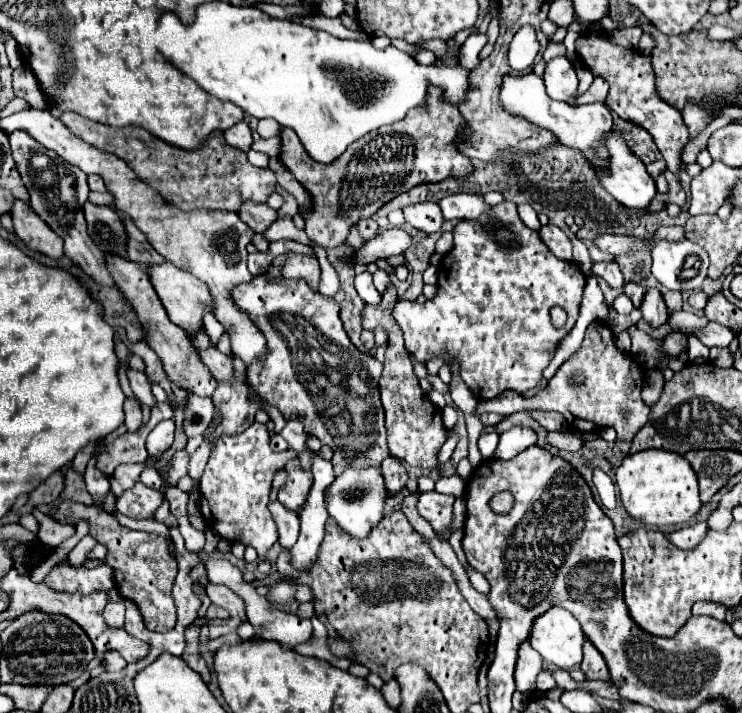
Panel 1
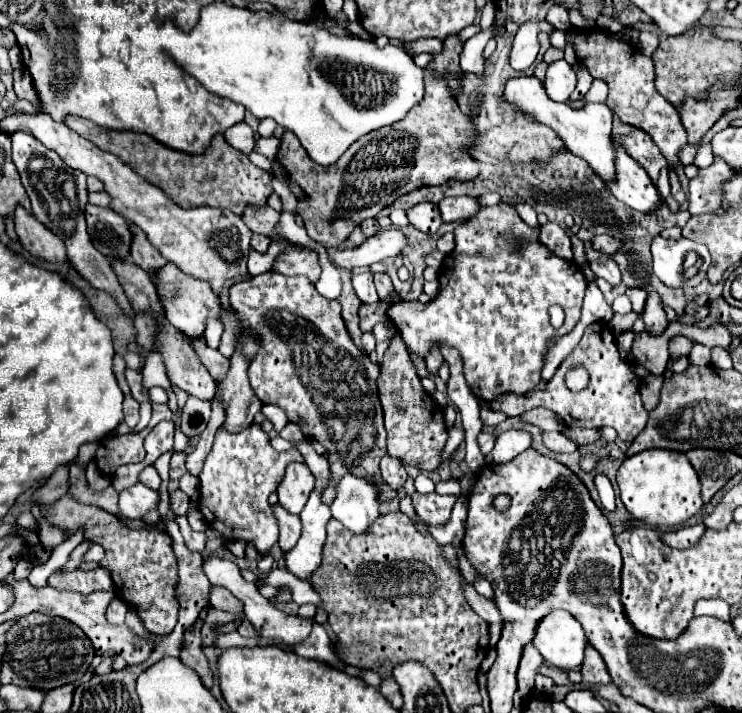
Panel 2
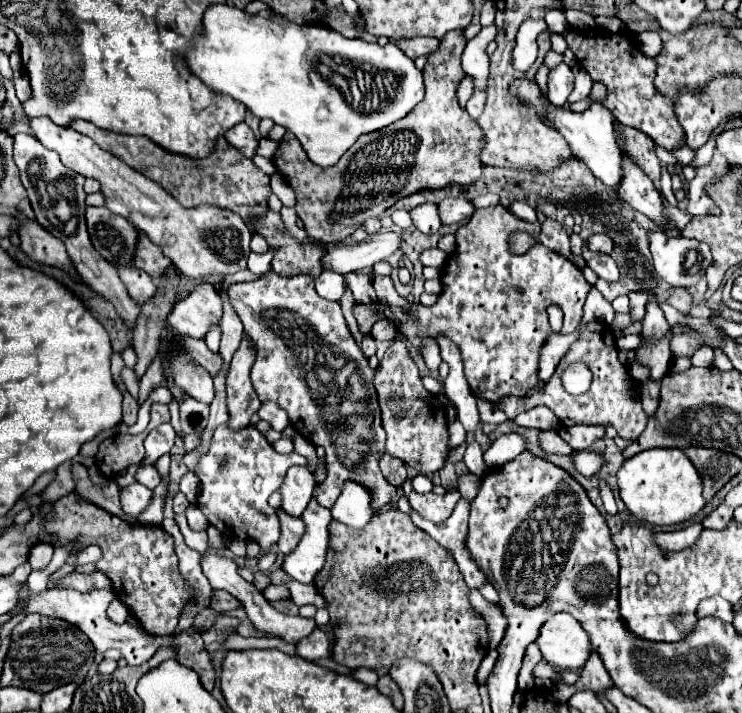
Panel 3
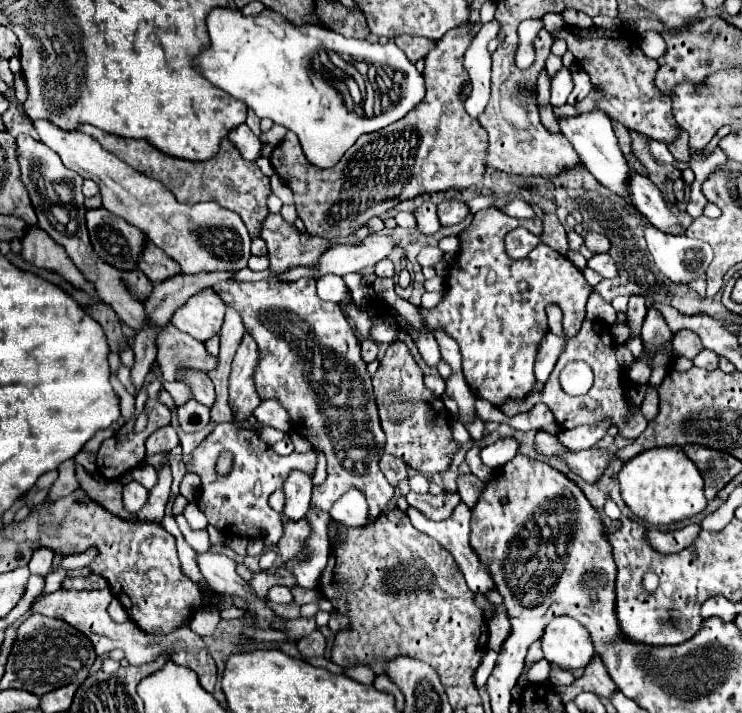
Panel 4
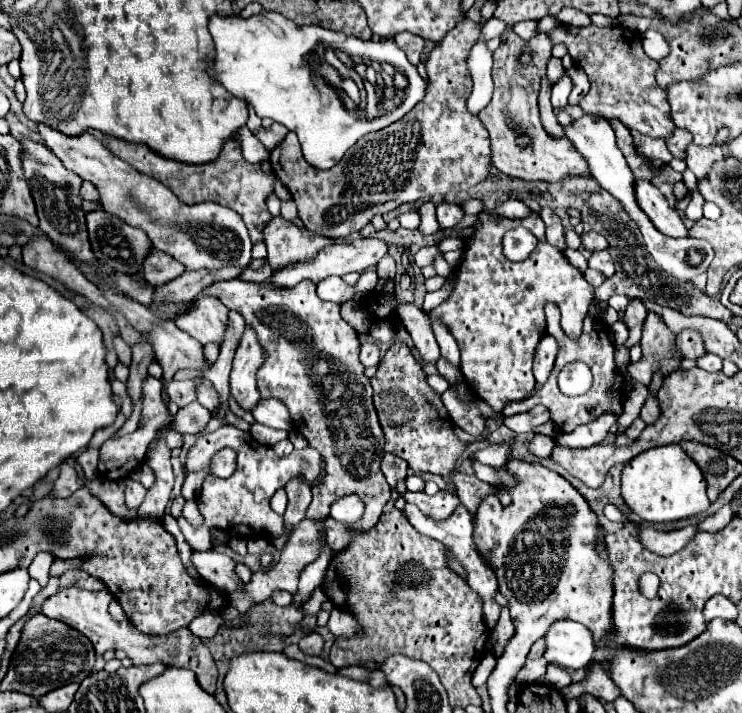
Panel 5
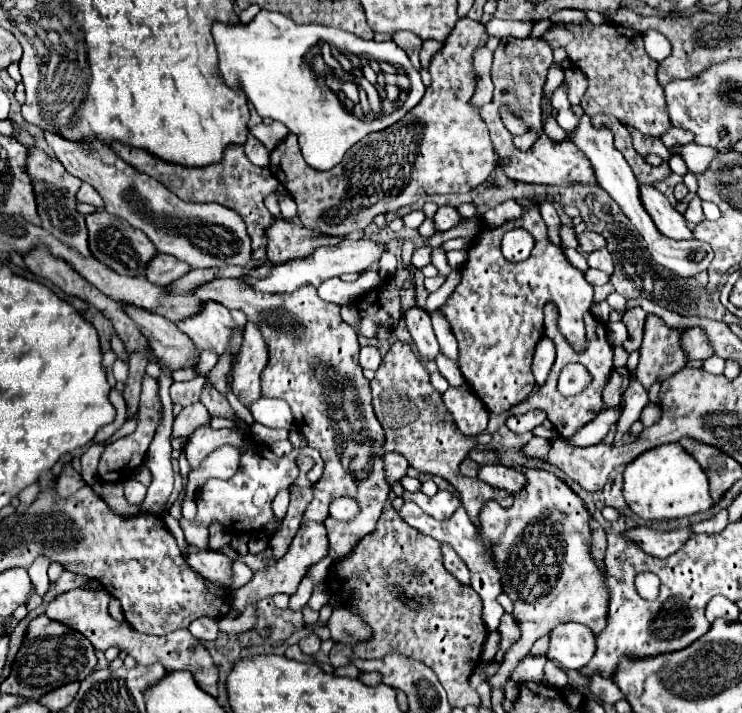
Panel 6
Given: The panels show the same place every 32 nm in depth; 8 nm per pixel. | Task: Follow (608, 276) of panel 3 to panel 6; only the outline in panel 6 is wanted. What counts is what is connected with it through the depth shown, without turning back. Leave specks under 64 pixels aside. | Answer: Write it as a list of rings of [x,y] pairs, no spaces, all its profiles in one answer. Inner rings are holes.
[[[600,248],[600,250],[594,250],[590,256],[588,256],[588,264],[590,268],[598,268],[606,274],[612,274],[614,272],[614,262],[612,262],[612,256],[606,248]]]

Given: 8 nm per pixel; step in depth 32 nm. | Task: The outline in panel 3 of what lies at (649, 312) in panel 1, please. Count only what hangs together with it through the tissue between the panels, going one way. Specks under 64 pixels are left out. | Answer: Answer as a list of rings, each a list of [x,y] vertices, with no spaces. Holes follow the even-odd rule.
[[[650,296],[648,304],[646,304],[646,314],[644,314],[642,324],[644,324],[642,336],[646,336],[646,338],[662,338],[670,330],[668,322],[664,318],[664,312],[660,310],[658,300],[654,296]]]

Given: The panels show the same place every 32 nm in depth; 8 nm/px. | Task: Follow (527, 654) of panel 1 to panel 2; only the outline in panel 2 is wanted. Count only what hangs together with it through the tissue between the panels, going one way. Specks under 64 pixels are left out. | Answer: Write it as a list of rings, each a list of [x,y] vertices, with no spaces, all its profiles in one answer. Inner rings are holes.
[[[526,644],[524,650],[522,650],[522,658],[520,658],[520,664],[518,664],[518,672],[516,672],[518,690],[522,694],[530,694],[534,690],[534,678],[536,678],[538,668],[540,668],[542,662],[544,660],[542,660],[540,652],[532,644]]]

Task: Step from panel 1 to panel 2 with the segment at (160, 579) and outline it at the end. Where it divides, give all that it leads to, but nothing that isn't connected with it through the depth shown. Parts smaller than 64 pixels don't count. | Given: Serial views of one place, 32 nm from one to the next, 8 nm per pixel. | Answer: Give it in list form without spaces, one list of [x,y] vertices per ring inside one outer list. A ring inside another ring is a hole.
[[[62,496],[54,506],[48,506],[48,510],[44,510],[44,516],[50,524],[66,528],[70,532],[76,532],[76,528],[84,526],[86,538],[96,544],[102,544],[106,550],[106,558],[104,562],[100,562],[100,566],[112,572],[116,596],[138,610],[138,616],[142,618],[148,632],[172,632],[178,618],[178,600],[174,594],[178,582],[178,568],[176,556],[172,552],[172,538],[168,534],[156,530],[130,530],[122,526],[114,514],[108,514],[98,506],[80,504],[72,500],[72,496]]]

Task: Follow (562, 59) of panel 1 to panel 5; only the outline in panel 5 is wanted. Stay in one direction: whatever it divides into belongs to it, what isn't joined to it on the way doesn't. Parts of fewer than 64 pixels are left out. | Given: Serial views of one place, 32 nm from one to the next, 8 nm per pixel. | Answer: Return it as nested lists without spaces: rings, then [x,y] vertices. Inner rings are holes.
[[[564,72],[558,82],[552,86],[552,106],[554,108],[564,108],[568,104],[568,96],[572,90],[572,80],[570,76]]]

